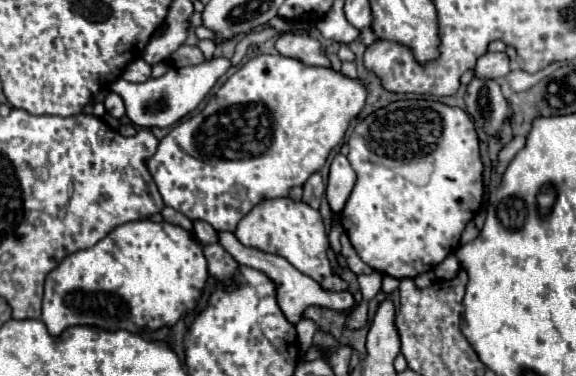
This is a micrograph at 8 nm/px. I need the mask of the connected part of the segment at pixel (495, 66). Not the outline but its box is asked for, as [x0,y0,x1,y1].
[476,52,510,78]

